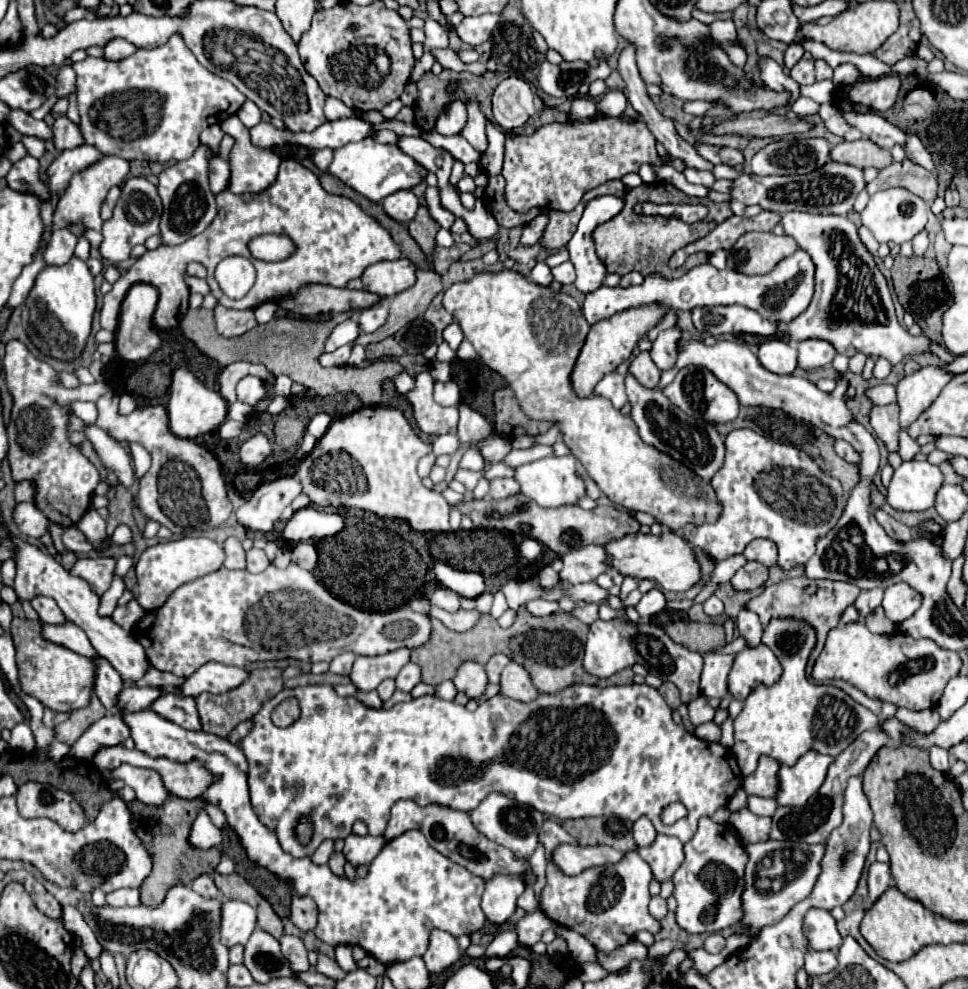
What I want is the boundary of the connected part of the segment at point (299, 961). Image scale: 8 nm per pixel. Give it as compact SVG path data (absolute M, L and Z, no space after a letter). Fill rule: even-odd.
M283 935L279 939L281 943L281 951L285 955L285 959L289 961L289 967L293 969L293 973L301 973L309 969L309 961L307 961L307 949L303 945L303 941L295 935Z

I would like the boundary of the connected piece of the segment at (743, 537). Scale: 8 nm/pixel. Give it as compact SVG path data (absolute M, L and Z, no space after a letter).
M735 429L725 437L725 459L723 467L713 475L711 487L715 489L717 501L723 505L721 515L715 523L687 523L681 531L681 535L695 547L701 547L703 551L711 553L715 559L727 559L731 555L743 553L745 545L749 545L753 539L763 537L777 545L779 559L777 565L785 571L805 565L815 551L817 539L827 535L833 525L839 521L843 513L843 491L841 483L819 469L819 465L803 451L799 451L793 445L775 443L753 429Z

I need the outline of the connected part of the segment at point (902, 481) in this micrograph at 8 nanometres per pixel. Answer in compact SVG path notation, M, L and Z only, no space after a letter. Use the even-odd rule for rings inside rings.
M905 461L895 469L887 501L897 511L927 511L943 487L943 473L929 461Z

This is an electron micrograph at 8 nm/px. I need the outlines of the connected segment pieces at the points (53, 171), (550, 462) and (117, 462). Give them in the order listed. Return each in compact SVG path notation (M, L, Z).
M79 145L75 149L63 151L47 169L49 191L55 195L63 195L69 185L71 175L81 169L87 169L89 165L93 165L101 157L103 157L103 153L91 145Z
M545 457L527 465L517 467L515 481L521 485L521 493L533 499L541 507L561 507L575 505L585 495L585 483L575 475L577 459L575 457Z
M95 423L85 425L83 433L85 433L87 441L93 445L93 449L99 455L99 461L105 465L105 469L113 471L117 475L117 479L121 481L121 485L129 489L133 483L133 465L131 465L129 451L115 437L111 437L109 431L101 429Z

